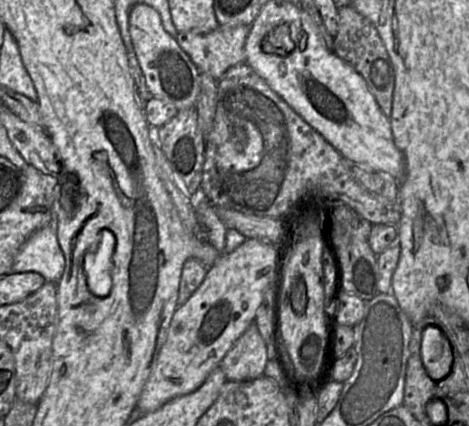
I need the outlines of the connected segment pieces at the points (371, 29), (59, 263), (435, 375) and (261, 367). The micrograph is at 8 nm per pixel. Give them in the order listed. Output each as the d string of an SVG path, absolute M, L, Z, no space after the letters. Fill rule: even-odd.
M350 6L338 7L338 32L334 37L333 51L363 77L383 114L390 117L395 88L393 64L375 27Z
M55 222L34 232L15 257L11 273L36 272L46 282L57 284L65 269Z
M428 326L422 333L421 358L428 376L439 381L451 371L453 348L446 333L435 326Z
M253 322L223 358L220 367L227 381L246 381L264 375L267 345Z

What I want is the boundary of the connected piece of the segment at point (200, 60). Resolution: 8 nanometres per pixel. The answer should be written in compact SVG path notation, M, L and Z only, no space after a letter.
M218 25L209 33L178 32L176 41L201 73L207 73L217 81L230 67L245 62L245 43L249 31L249 25Z

